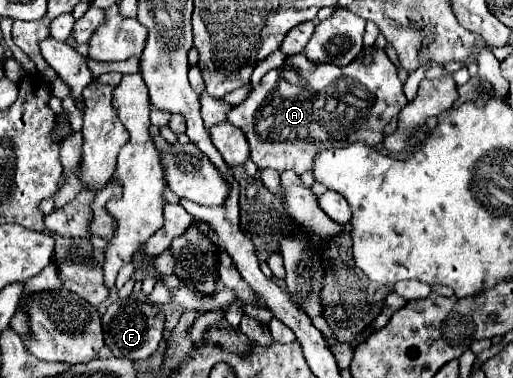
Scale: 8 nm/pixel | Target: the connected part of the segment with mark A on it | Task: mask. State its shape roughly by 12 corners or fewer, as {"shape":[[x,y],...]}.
{"shape":[[383,48],[287,56],[227,120],[251,160],[311,170],[407,104]]}

